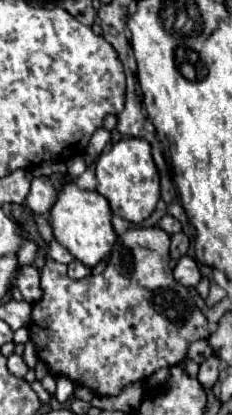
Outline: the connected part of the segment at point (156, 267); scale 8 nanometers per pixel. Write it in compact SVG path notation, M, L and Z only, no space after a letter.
M131 227L127 229L125 235L119 235L111 257L107 259L107 267L103 273L99 275L89 275L87 279L79 279L73 281L67 275L67 267L63 263L57 261L47 261L43 271L41 271L41 289L43 289L43 299L39 303L33 305L33 313L31 313L31 339L35 343L37 355L39 359L43 359L49 365L49 371L55 375L65 375L69 377L73 383L81 383L85 387L89 387L91 391L95 391L97 395L117 395L127 383L131 381L141 381L145 377L149 377L151 373L155 373L159 367L171 367L177 365L179 361L185 359L187 353L187 345L191 341L197 341L199 337L209 337L209 329L207 329L207 319L203 317L203 313L199 311L199 307L193 303L189 291L179 285L173 277L173 271L169 267L169 235L161 229L161 227Z

